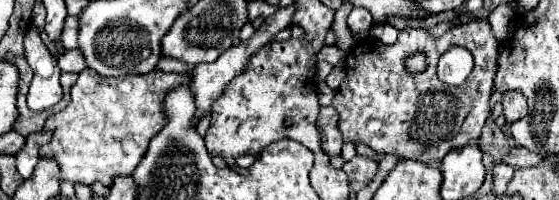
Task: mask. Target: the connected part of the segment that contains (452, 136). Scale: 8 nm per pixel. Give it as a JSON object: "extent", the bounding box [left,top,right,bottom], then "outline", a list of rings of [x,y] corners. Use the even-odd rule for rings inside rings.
{"extent":[331,20,501,162],"outline":[[[473,20],[473,22],[469,22],[469,24],[453,26],[453,28],[451,28],[443,38],[439,38],[439,40],[429,38],[423,28],[407,28],[401,30],[401,32],[399,32],[399,40],[397,40],[397,44],[393,44],[393,46],[385,46],[385,44],[381,44],[381,42],[379,42],[377,38],[373,38],[373,36],[361,40],[361,42],[347,54],[347,60],[345,60],[347,74],[345,74],[345,78],[343,78],[343,82],[341,82],[341,86],[339,86],[337,94],[335,94],[335,98],[333,98],[333,102],[331,102],[331,106],[339,112],[339,130],[341,130],[343,140],[345,140],[345,142],[353,142],[353,144],[359,144],[359,142],[361,142],[361,144],[367,144],[367,146],[371,146],[377,154],[397,154],[399,158],[411,158],[411,160],[419,160],[419,162],[441,162],[443,156],[445,156],[449,150],[461,148],[461,146],[469,144],[469,140],[479,138],[481,128],[483,128],[483,124],[485,124],[485,120],[487,120],[487,116],[489,116],[489,112],[491,112],[491,94],[493,94],[493,78],[495,78],[495,74],[497,74],[499,46],[501,46],[501,44],[499,44],[499,40],[493,36],[491,26],[489,26],[487,20]],[[451,46],[463,46],[463,48],[467,48],[467,50],[473,54],[473,58],[475,58],[475,68],[473,68],[473,72],[469,74],[469,78],[467,78],[461,86],[447,86],[445,82],[441,82],[441,80],[437,78],[437,70],[435,70],[437,60],[439,60],[439,56],[445,54]],[[415,52],[425,52],[427,58],[429,58],[429,66],[427,66],[427,70],[425,70],[423,74],[411,76],[411,74],[405,70],[405,64],[403,64],[403,62],[405,62],[407,56],[411,56],[411,54],[415,54]]]}

